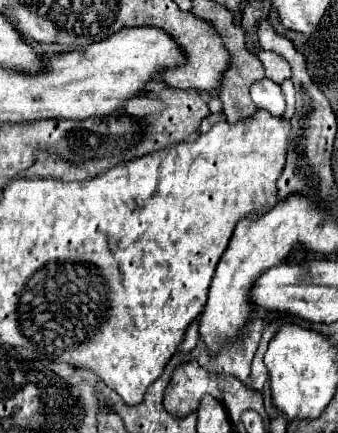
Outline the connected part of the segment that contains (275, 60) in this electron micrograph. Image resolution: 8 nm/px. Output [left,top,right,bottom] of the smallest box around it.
[258,50,290,82]

